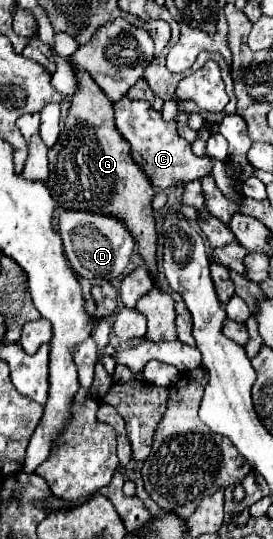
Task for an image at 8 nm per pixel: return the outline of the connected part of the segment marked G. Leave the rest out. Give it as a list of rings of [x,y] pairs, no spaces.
[[[77,71],[77,89],[71,99],[69,115],[65,119],[65,131],[61,131],[57,143],[49,149],[49,179],[47,187],[61,209],[73,211],[105,211],[119,215],[127,221],[127,229],[133,233],[139,253],[149,265],[151,275],[157,275],[155,245],[157,231],[151,209],[155,189],[143,169],[131,159],[129,143],[119,135],[113,121],[113,103],[99,89],[87,71]]]

